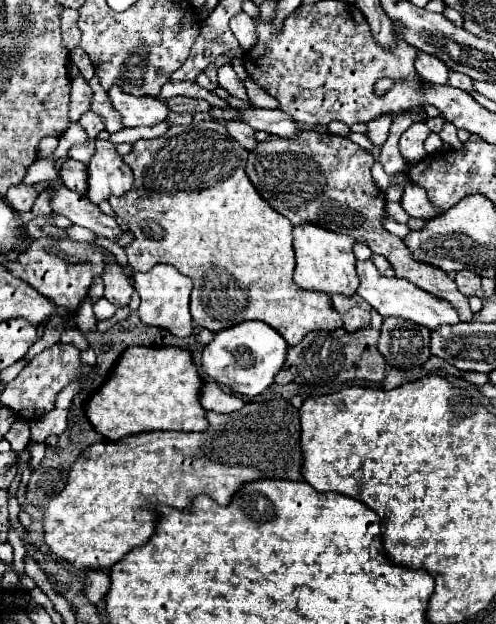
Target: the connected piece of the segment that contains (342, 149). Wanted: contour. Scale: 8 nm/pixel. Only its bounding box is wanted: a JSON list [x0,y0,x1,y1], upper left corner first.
[246,131,470,315]

